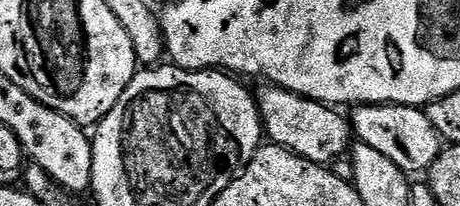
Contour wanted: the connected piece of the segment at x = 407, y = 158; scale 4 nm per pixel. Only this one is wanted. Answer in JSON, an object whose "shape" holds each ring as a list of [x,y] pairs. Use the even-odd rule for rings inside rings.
{"shape":[[[358,105],[352,110],[351,129],[355,134],[356,140],[367,147],[375,147],[375,151],[387,155],[395,167],[399,167],[404,173],[410,175],[428,174],[430,167],[439,159],[443,142],[439,131],[431,127],[431,119],[424,108],[411,105]]]}

